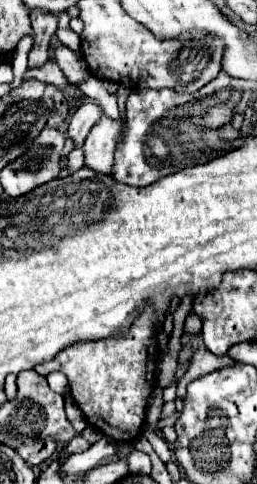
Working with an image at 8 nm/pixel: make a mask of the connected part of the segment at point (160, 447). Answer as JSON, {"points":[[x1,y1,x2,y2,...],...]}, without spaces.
{"points":[[144,428,142,435,148,439,154,451,156,451,164,464,172,460,172,451,169,444,162,437,159,437,156,432,148,428]]}

